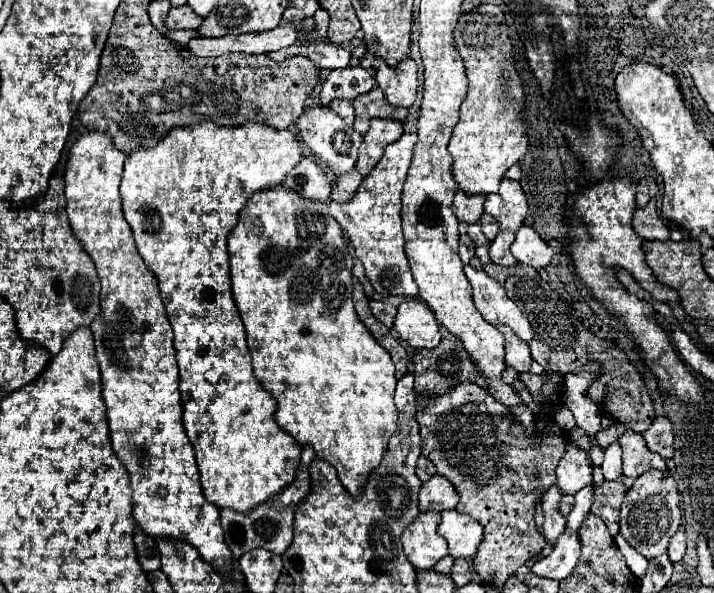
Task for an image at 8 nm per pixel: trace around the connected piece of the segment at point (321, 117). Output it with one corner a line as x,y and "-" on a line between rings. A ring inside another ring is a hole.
311,105
307,111
303,111
303,115
295,121
295,129
299,129
301,133
301,139
305,143
305,147
315,155
319,157
327,171
331,173
333,181
337,183
339,177
343,173
349,173
353,167
355,167
355,161
357,161
357,149
363,141
363,137
349,125
343,123
343,119
339,115
335,115
329,107
327,109
319,109
319,105

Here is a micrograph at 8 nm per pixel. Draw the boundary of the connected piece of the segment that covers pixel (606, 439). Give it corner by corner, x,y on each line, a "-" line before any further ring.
619,423
611,425
609,429
601,429
601,431
595,435
597,445
599,445
601,449
607,449
611,443
615,443
615,441
619,439
619,435
621,435
623,431
625,431
625,425
619,425

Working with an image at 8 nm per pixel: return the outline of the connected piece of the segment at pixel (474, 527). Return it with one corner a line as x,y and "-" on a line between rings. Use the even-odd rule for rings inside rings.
443,511
443,521
439,523
439,535
449,545
451,557
475,557
481,541
483,541
483,527
467,515
457,511

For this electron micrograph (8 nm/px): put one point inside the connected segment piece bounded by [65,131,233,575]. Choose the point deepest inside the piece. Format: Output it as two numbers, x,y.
134,340

